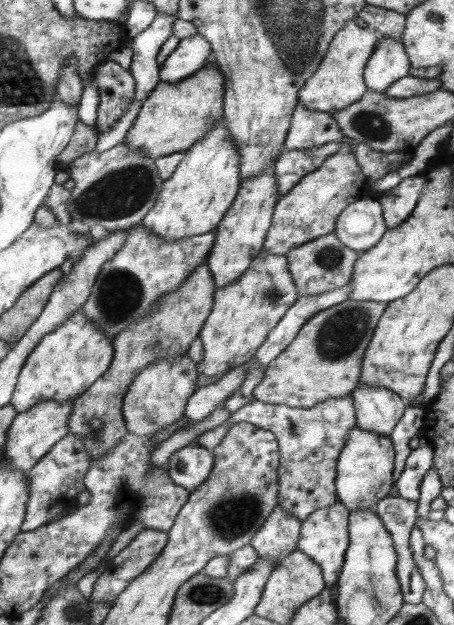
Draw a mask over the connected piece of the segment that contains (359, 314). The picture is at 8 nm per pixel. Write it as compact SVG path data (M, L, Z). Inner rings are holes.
M346 300L318 311L296 333L295 339L265 368L261 383L253 390L255 399L263 403L309 409L331 398L346 398L358 386L365 350L376 323L387 307L385 302Z

